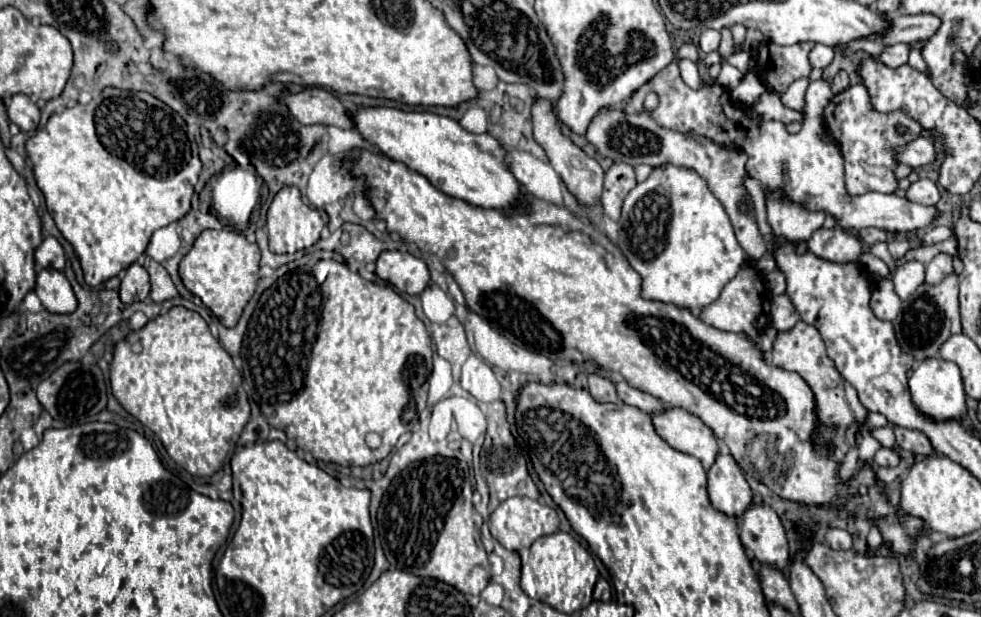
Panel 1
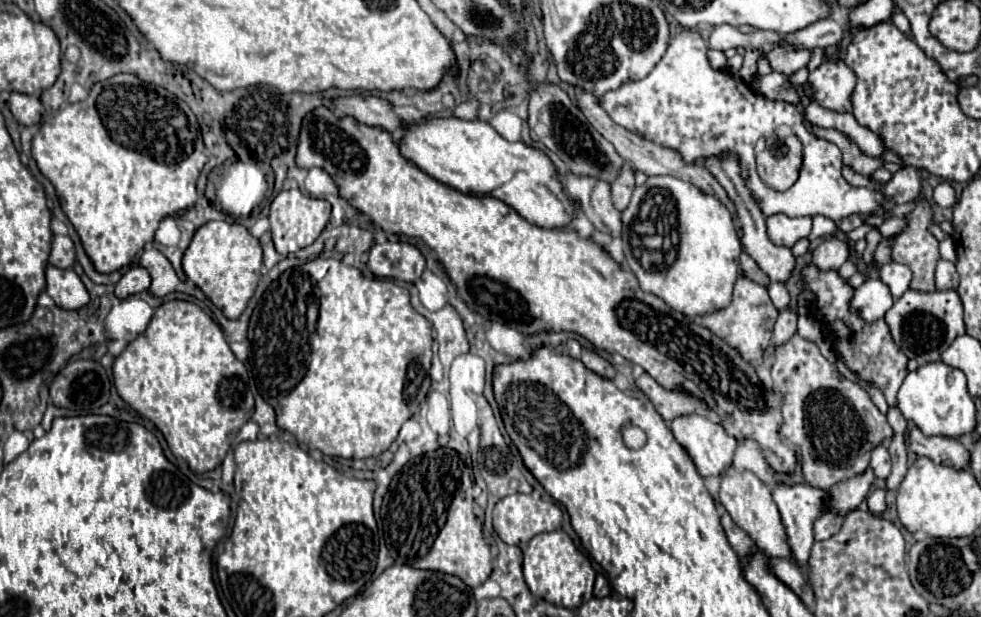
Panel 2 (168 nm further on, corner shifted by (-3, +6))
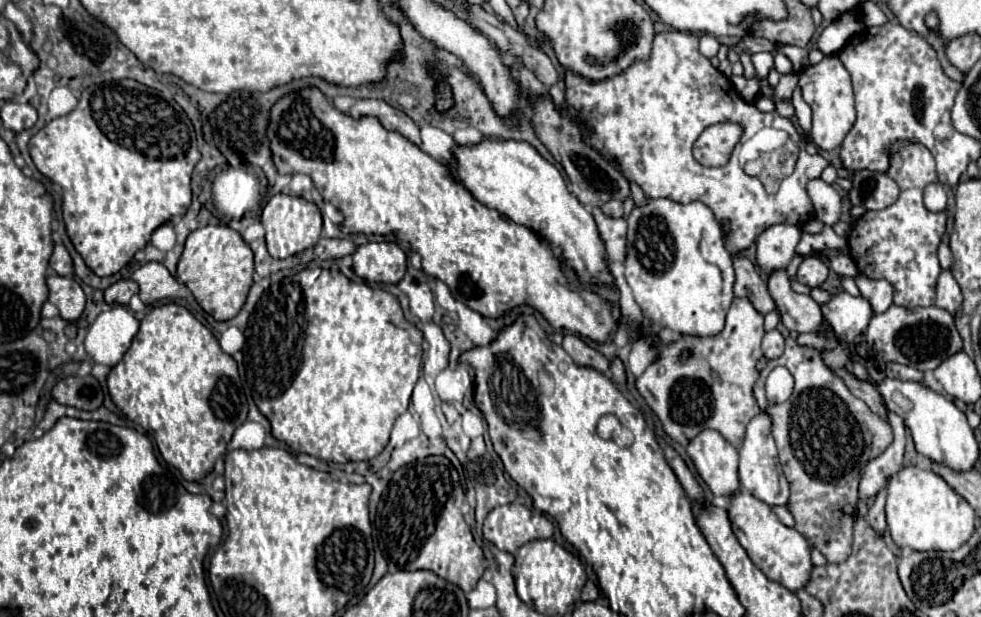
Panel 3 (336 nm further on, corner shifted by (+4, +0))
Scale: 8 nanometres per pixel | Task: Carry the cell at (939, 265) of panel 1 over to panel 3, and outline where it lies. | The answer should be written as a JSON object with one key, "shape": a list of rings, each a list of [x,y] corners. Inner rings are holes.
{"shape":[[[943,269],[939,279],[937,279],[937,287],[935,287],[935,305],[939,305],[941,309],[947,309],[949,313],[957,313],[959,305],[961,305],[961,289],[957,285],[957,281],[953,279],[949,269]]]}

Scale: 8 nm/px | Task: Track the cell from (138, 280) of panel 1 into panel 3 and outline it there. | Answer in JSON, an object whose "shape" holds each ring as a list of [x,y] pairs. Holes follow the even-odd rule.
{"shape":[[[121,279],[105,289],[105,301],[109,305],[127,305],[135,293],[139,293],[139,285],[133,279]]]}

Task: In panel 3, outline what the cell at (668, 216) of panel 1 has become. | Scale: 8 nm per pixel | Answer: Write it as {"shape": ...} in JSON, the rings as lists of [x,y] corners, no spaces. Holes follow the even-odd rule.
{"shape":[[[651,199],[635,205],[627,217],[627,257],[625,277],[641,311],[657,325],[669,327],[681,335],[715,335],[725,325],[727,309],[733,301],[733,265],[731,253],[725,249],[721,225],[713,211],[701,203],[675,203],[671,199]]]}

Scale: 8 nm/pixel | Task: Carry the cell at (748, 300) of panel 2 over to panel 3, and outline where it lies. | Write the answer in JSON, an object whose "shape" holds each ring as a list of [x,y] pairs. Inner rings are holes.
{"shape":[[[735,297],[723,331],[709,337],[679,337],[671,349],[663,349],[659,361],[651,363],[647,371],[637,377],[635,387],[639,395],[673,441],[687,445],[687,441],[703,429],[719,431],[733,445],[743,439],[749,421],[761,411],[753,397],[753,385],[759,379],[755,365],[759,357],[763,357],[763,335],[763,315],[747,297]],[[683,349],[693,353],[691,361],[679,361]]]}

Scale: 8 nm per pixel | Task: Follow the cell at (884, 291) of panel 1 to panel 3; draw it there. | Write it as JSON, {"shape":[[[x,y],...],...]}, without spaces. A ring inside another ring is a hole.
{"shape":[[[847,291],[833,295],[833,299],[821,307],[825,319],[833,325],[837,337],[841,339],[841,333],[845,335],[847,343],[853,343],[855,337],[863,335],[869,327],[869,321],[873,319],[873,307],[871,303],[859,295],[853,297]]]}

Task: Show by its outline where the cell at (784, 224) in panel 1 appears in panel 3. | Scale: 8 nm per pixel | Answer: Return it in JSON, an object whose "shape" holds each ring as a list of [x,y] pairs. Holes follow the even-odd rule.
{"shape":[[[773,225],[757,237],[757,263],[765,273],[785,269],[801,239],[797,225]]]}

